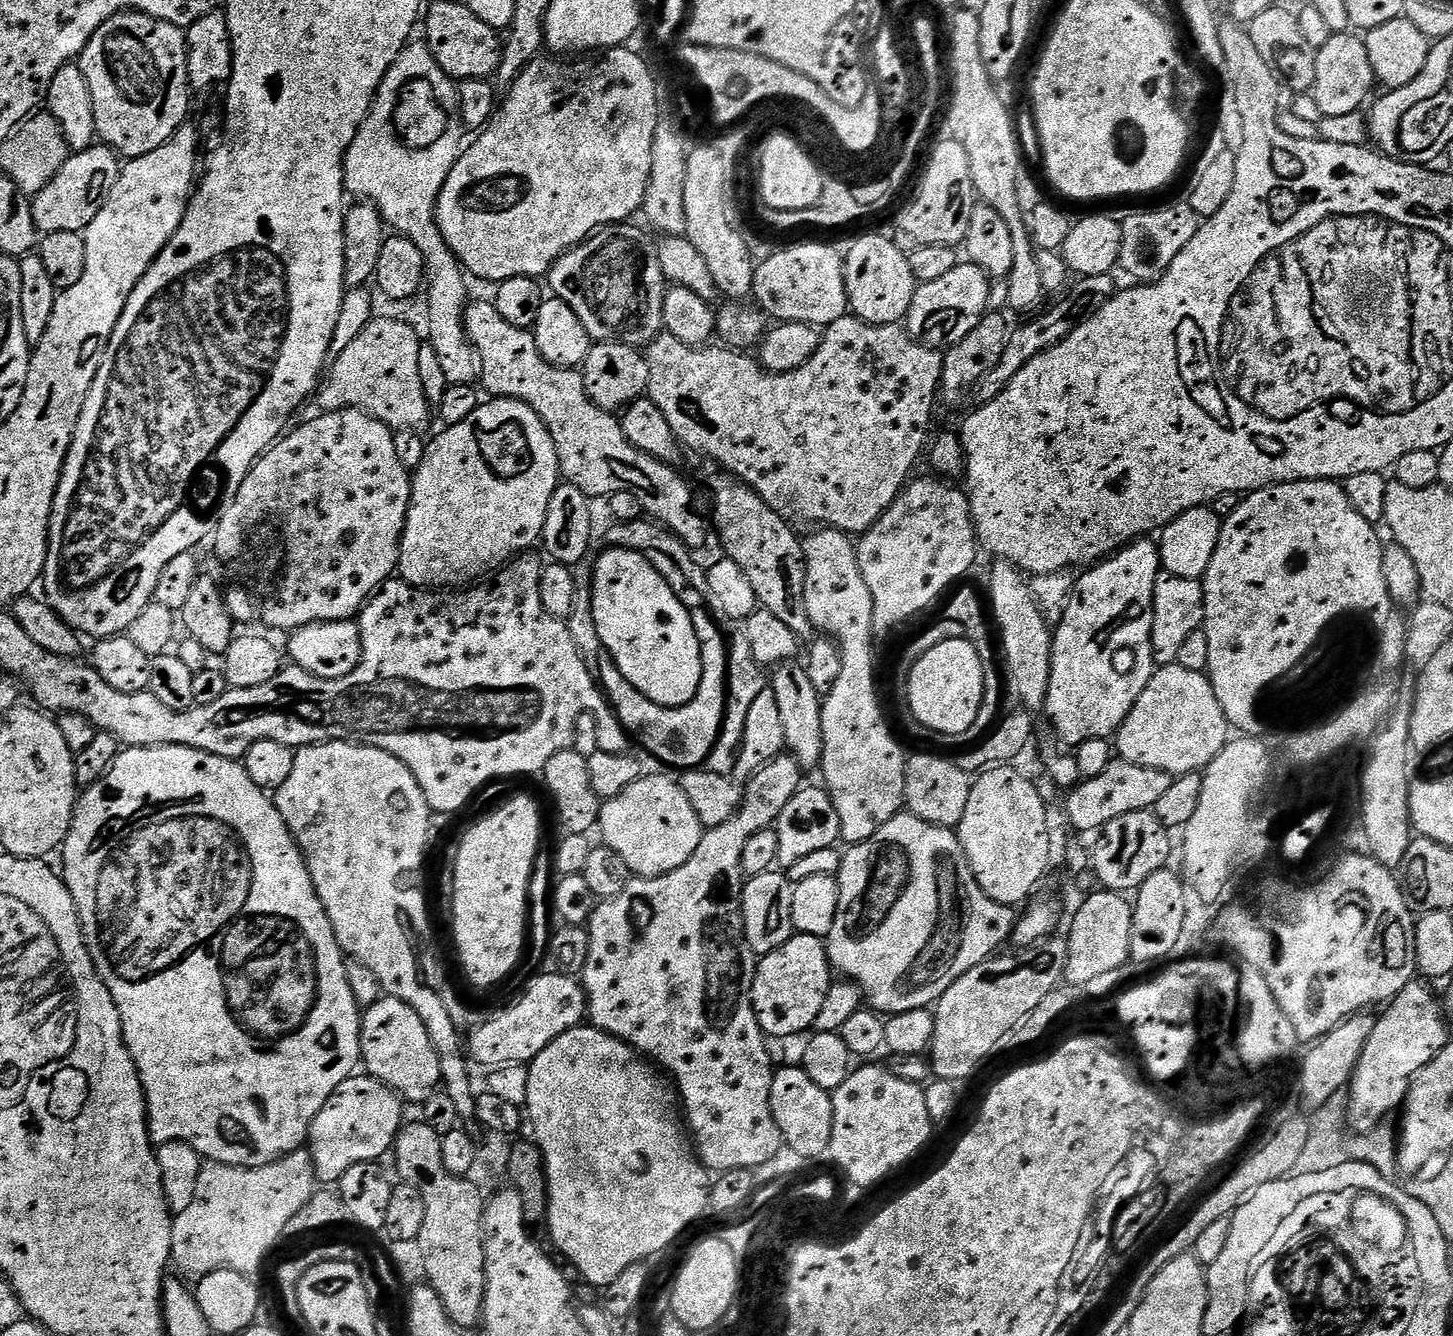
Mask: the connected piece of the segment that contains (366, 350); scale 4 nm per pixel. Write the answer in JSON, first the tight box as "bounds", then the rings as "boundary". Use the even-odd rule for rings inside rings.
{"bounds":[318,315,430,430],"boundary":[[[377,315],[366,326],[366,330],[362,330],[362,334],[358,334],[358,338],[354,338],[354,342],[350,342],[350,346],[346,346],[346,350],[342,350],[342,354],[331,361],[318,392],[321,409],[324,412],[336,412],[340,408],[358,408],[374,419],[381,420],[393,430],[419,429],[420,424],[427,422],[430,411],[426,394],[422,390],[421,375],[418,372],[421,343],[421,333],[419,336],[406,321],[395,320],[392,316]]]}

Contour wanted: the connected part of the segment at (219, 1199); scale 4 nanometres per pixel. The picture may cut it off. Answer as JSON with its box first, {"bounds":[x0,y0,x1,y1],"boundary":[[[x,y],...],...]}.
{"bounds":[171,1150,318,1278],"boundary":[[[307,1150],[291,1152],[282,1158],[278,1158],[274,1162],[270,1162],[266,1166],[258,1166],[257,1168],[235,1168],[229,1164],[213,1164],[205,1163],[203,1170],[198,1174],[198,1191],[194,1193],[194,1202],[190,1202],[190,1206],[186,1210],[175,1213],[172,1221],[172,1258],[171,1263],[177,1268],[179,1275],[184,1278],[194,1276],[193,1278],[201,1278],[210,1274],[212,1271],[218,1271],[219,1268],[229,1268],[232,1271],[243,1272],[245,1274],[255,1274],[260,1268],[260,1263],[268,1256],[268,1251],[275,1246],[279,1240],[282,1240],[284,1231],[286,1230],[286,1222],[290,1222],[290,1218],[294,1218],[294,1214],[298,1214],[298,1210],[302,1210],[302,1206],[306,1206],[306,1202],[310,1202],[310,1198],[318,1190],[318,1181],[316,1171],[314,1170],[314,1162],[312,1156]]]}

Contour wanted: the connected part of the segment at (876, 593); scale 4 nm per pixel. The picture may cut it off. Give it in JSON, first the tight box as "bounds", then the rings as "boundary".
{"bounds":[856,479,978,633],"boundary":[[[913,479],[885,510],[882,518],[878,518],[878,522],[874,522],[874,526],[870,526],[870,530],[861,535],[856,544],[858,566],[862,570],[862,578],[866,578],[866,586],[870,586],[874,602],[872,623],[877,633],[910,619],[923,608],[930,607],[940,595],[943,597],[953,585],[960,582],[955,580],[962,579],[976,560],[978,537],[967,491],[963,487],[955,488],[952,485],[955,483],[947,479],[935,479]]]}

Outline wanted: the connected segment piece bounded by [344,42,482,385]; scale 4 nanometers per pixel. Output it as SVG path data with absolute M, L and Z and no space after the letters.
M419 42L409 43L400 52L400 57L390 66L390 70L382 78L382 82L378 86L376 91L376 97L372 103L372 109L368 111L368 117L362 122L362 126L358 130L358 134L354 138L354 142L350 146L350 150L346 158L344 159L344 186L349 193L352 192L361 201L374 204L378 211L380 211L380 217L384 219L385 225L391 226L392 224L399 235L404 236L410 242L414 242L414 246L418 246L418 250L422 250L424 255L425 265L430 272L430 283L426 288L426 296L428 292L428 336L426 332L427 343L432 344L434 351L438 354L439 364L442 366L443 373L446 374L449 384L470 384L475 385L480 378L480 371L482 370L482 362L480 361L480 355L476 353L472 343L468 341L468 332L464 329L464 310L470 303L470 295L468 296L468 284L464 281L466 272L463 267L458 263L456 255L446 246L446 242L442 238L442 234L438 230L436 225L436 203L440 197L440 191L442 186L446 182L446 178L450 174L450 170L456 165L456 159L460 156L462 151L462 145L465 143L464 135L466 135L466 129L464 126L464 120L460 116L460 89L457 81L451 80L449 76L442 70L442 66L438 66L438 62L433 58L432 53L429 52L427 43Z

